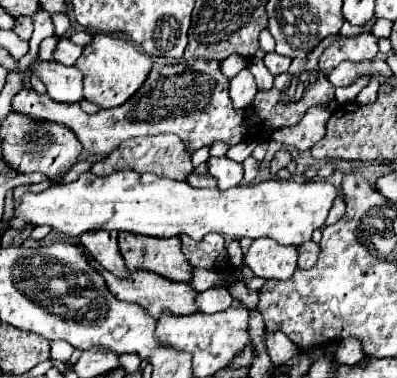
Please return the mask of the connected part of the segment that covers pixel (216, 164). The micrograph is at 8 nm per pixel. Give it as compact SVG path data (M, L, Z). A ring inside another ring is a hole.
M225 156L209 158L209 174L215 176L217 186L221 190L227 190L231 186L239 186L239 182L243 178L243 166Z

